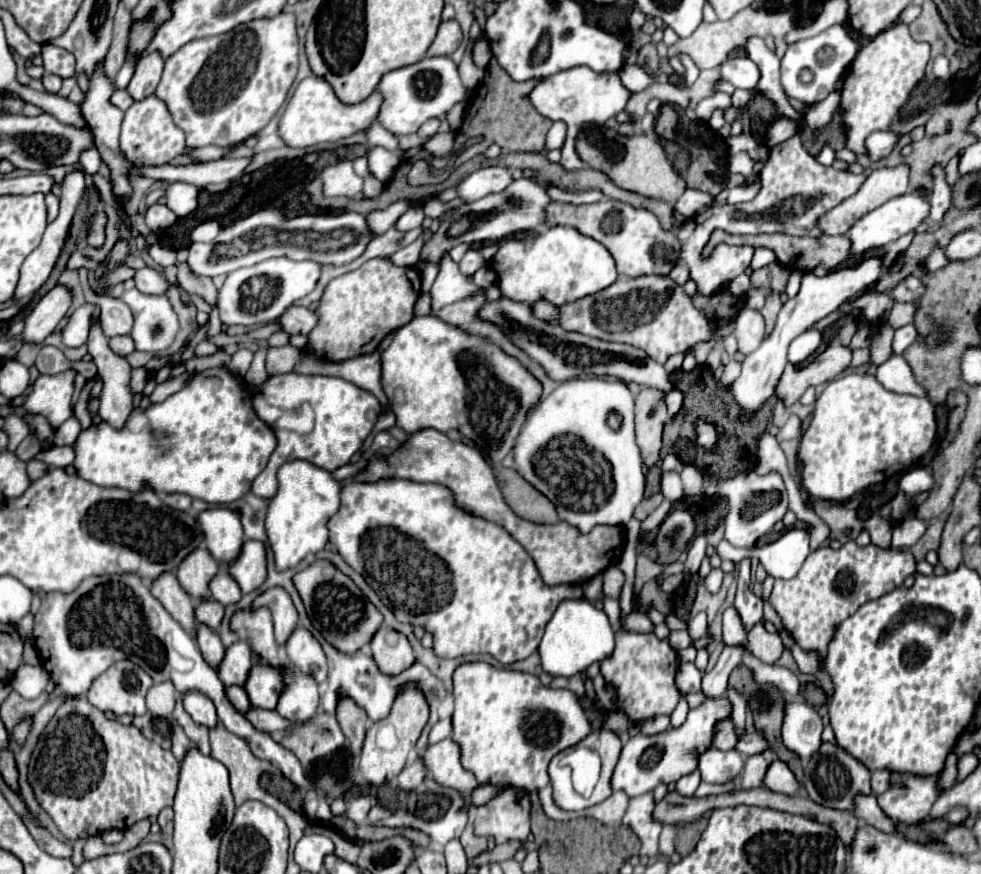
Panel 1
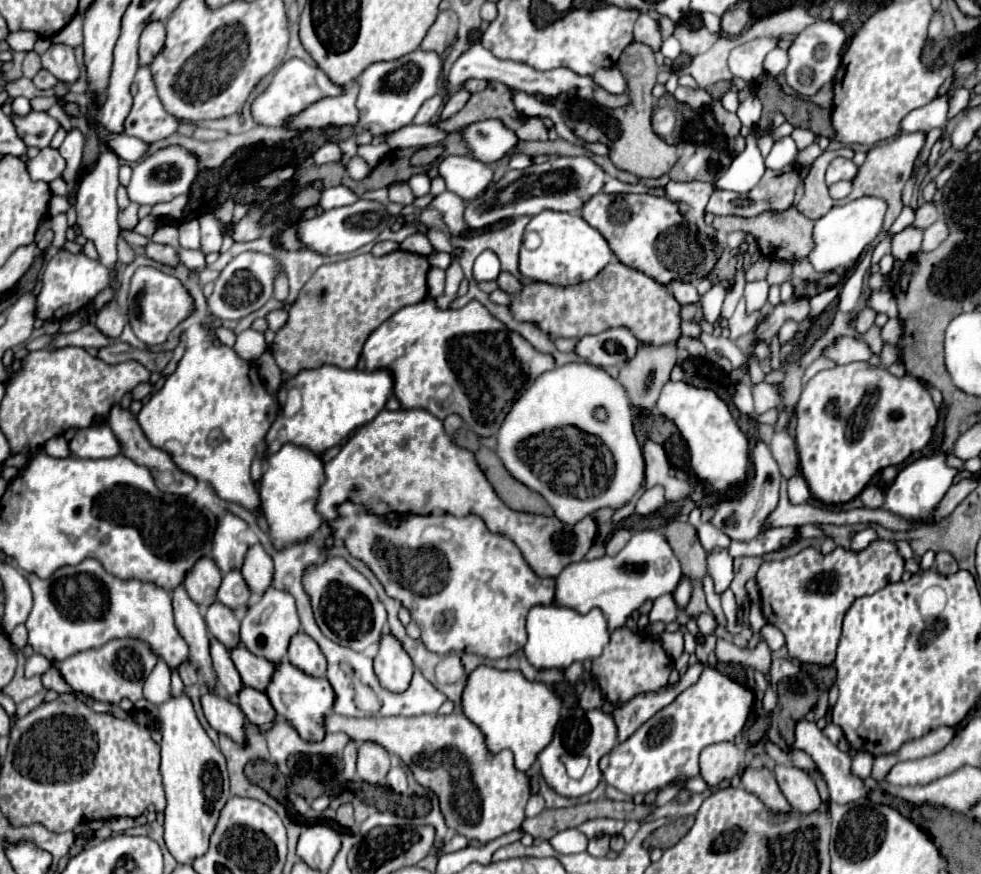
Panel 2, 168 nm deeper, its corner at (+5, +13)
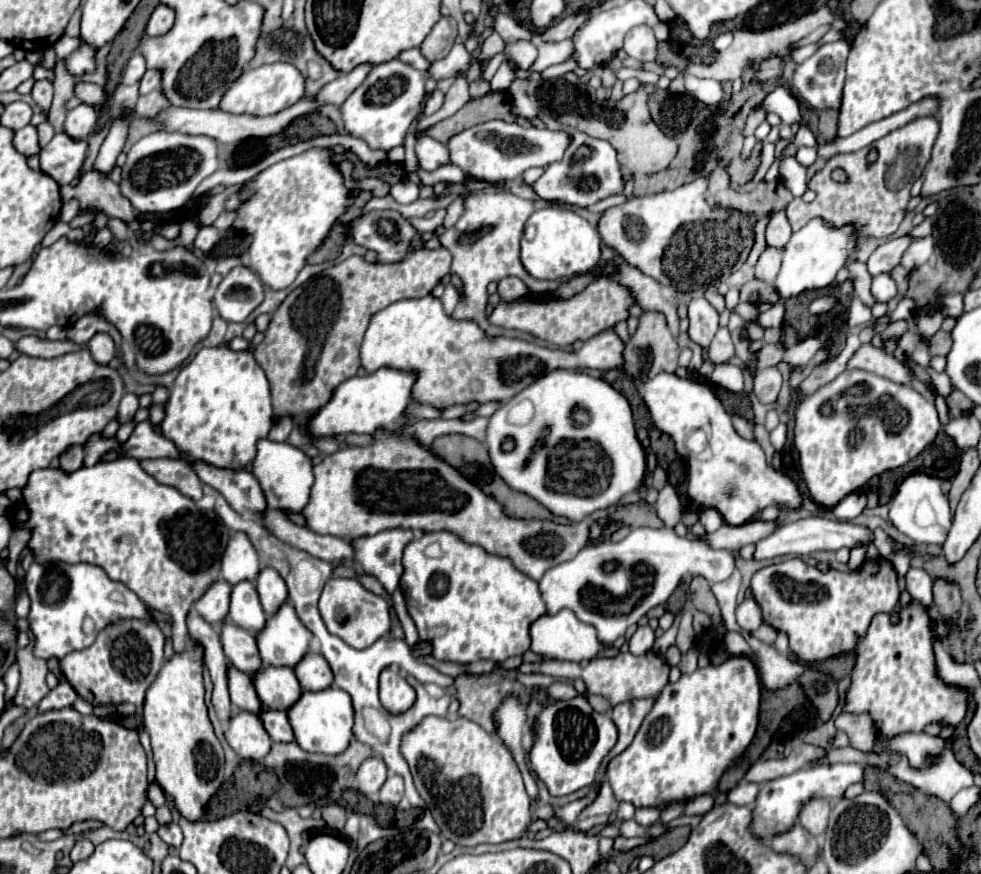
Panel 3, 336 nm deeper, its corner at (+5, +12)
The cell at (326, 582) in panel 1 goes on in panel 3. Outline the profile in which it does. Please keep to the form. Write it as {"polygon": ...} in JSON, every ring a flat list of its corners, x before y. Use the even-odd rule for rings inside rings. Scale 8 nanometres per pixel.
{"polygon":[[331,577,319,597,319,613,325,621,325,627,331,635,341,637,353,649,371,647,377,639,385,637,391,629,389,603,381,597,365,589,357,579,349,577]]}

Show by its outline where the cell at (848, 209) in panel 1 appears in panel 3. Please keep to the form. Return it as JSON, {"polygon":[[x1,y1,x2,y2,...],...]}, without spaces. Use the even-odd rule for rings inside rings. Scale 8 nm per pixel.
{"polygon":[[919,117,917,121,911,121,909,125,895,129,893,133,889,133,887,137,875,141,865,149,831,157,825,163,825,167,807,181,807,187,817,193,815,201,805,203,793,199,789,203,787,219,791,223,791,229,799,231,809,219,823,217,831,225,845,225,845,221,865,221,867,225,865,237,889,237,891,233,897,231,899,223,907,213,911,187,931,157,931,149,937,139,937,133,939,133,939,121,935,117],[871,149,877,151,877,159,873,163,867,159],[833,167,843,167,847,171,849,181,835,183,831,179]]}

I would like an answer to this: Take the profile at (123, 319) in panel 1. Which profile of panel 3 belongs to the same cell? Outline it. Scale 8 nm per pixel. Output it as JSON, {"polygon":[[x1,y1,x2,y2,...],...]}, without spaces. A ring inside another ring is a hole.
{"polygon":[[95,333,89,341,89,351,97,363,107,365,115,357,115,341,107,333]]}

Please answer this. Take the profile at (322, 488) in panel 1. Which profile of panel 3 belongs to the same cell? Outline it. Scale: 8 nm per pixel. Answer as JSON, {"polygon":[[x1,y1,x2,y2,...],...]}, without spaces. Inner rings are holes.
{"polygon":[[261,439,257,443,257,457,253,461,253,475,257,477,267,507,281,509,283,513,301,513,309,501,309,489,315,481,313,477,313,463,299,447,289,443,275,443,269,439]]}

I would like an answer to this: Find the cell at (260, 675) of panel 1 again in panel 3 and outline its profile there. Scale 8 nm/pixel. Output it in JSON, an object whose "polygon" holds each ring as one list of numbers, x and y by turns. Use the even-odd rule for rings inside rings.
{"polygon":[[327,687,323,691,303,691,301,697,287,709,287,717,301,749,309,753,329,753,337,755,347,749,353,733,353,707,351,697,343,689]]}

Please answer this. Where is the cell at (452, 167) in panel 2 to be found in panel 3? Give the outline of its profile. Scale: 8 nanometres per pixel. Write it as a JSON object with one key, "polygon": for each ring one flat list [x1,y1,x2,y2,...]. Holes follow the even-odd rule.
{"polygon":[[431,137,417,139,415,153,417,153,421,169,425,169,425,171,435,171,437,167,451,163,447,147,443,143,439,143,439,141,433,141]]}

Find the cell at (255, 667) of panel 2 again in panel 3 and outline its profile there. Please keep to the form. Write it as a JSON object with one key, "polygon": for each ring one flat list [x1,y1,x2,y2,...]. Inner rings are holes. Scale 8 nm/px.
{"polygon":[[273,665,261,667,253,675,253,685,255,685,259,699,269,709,285,711,301,695,299,681,293,669,289,667,273,667]]}

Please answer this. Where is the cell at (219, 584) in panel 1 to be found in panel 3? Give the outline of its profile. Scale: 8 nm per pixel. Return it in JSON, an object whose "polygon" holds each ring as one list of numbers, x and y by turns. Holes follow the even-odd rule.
{"polygon":[[241,581,231,589,231,603,229,603,229,619,247,629,257,633,261,625,265,625,265,613,261,609,255,585,251,581]]}

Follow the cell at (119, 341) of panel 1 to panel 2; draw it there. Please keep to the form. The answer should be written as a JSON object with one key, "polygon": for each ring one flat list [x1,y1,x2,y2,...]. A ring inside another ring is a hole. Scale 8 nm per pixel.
{"polygon":[[83,324,79,330,69,332,69,334,57,334,49,348,67,348,67,346,79,346,79,348,103,348,107,346,111,340,107,336,103,336,95,324]]}

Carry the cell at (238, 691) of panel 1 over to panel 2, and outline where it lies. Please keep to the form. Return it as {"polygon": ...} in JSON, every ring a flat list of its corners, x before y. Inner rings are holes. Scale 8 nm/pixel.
{"polygon":[[243,688,239,692,239,706,243,708,247,720,259,726,261,732,273,728,273,720,277,712,273,712,273,706,269,704,269,696,265,696,263,692,257,692,253,688]]}

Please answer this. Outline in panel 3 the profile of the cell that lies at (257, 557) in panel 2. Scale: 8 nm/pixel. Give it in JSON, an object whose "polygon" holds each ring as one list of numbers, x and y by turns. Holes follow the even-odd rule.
{"polygon":[[263,567,259,571,257,581,255,581,255,587,257,587,259,599,261,599,263,611,267,615,269,613,275,613,277,611,277,605,281,605,281,601,287,601,285,581,281,581,281,575,275,569,271,569,271,567]]}

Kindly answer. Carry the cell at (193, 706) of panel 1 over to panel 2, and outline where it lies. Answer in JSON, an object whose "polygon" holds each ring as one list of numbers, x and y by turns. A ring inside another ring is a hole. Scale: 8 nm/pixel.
{"polygon":[[205,692,201,696,201,704,203,704,205,718,209,720,213,730,229,736,237,744,245,742,247,720,245,720,245,712,239,708,237,702,231,702,231,698,223,692,217,696]]}

